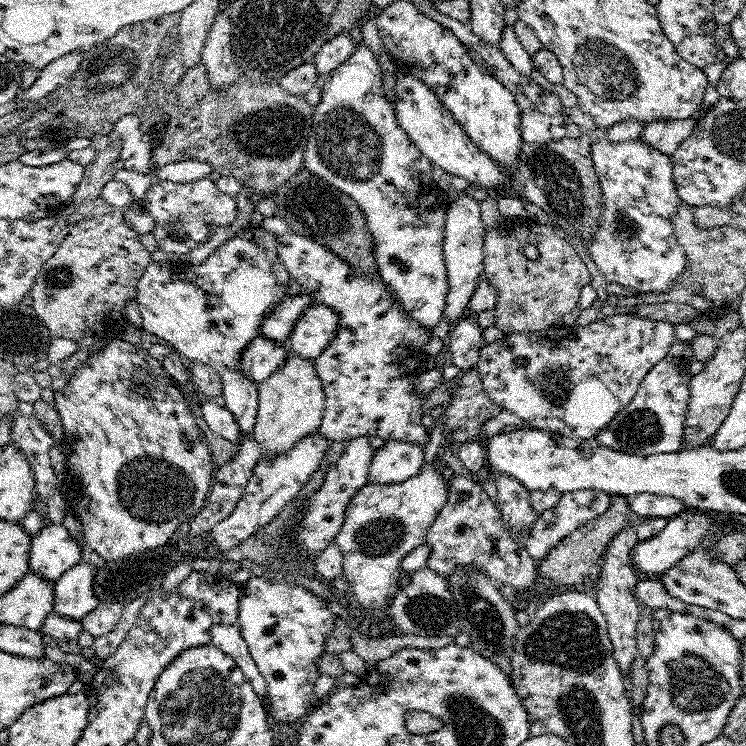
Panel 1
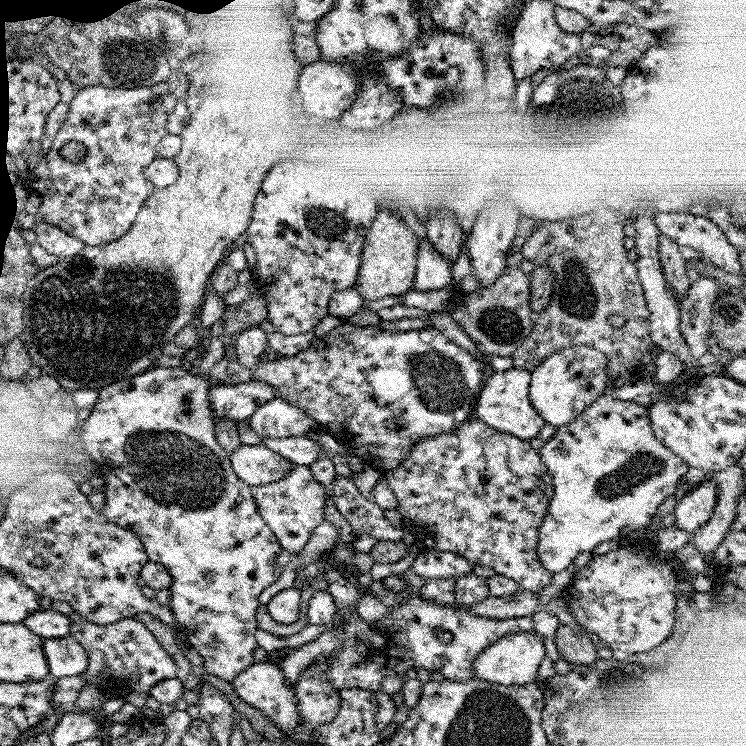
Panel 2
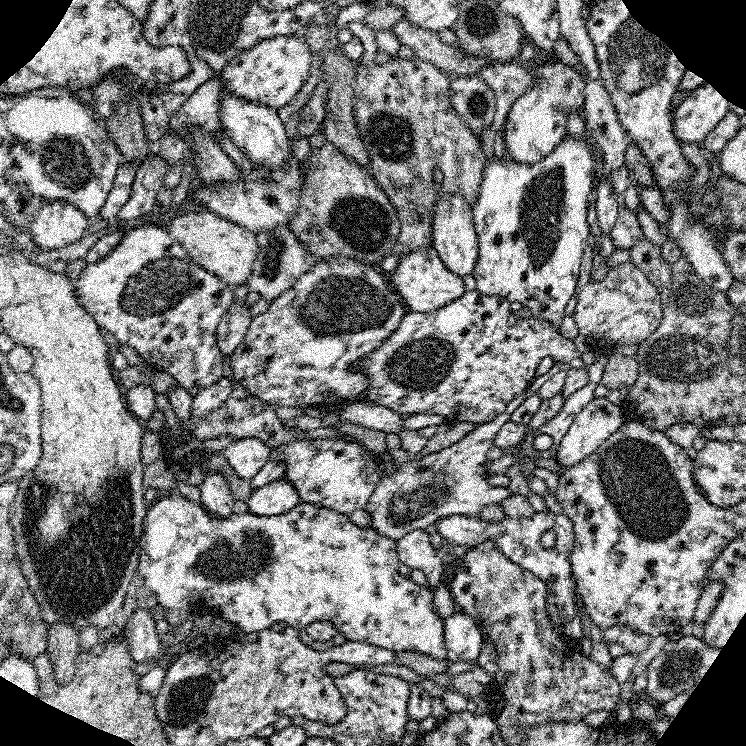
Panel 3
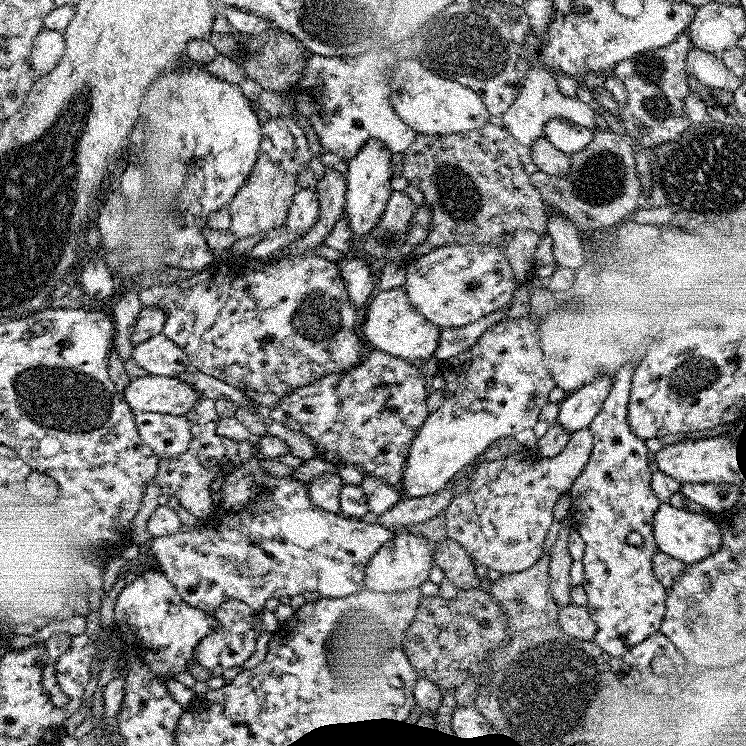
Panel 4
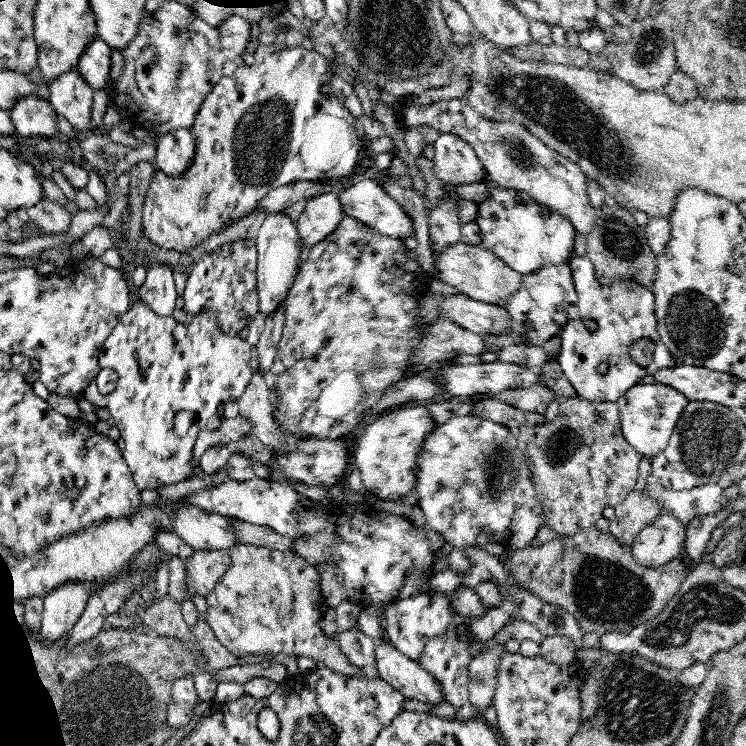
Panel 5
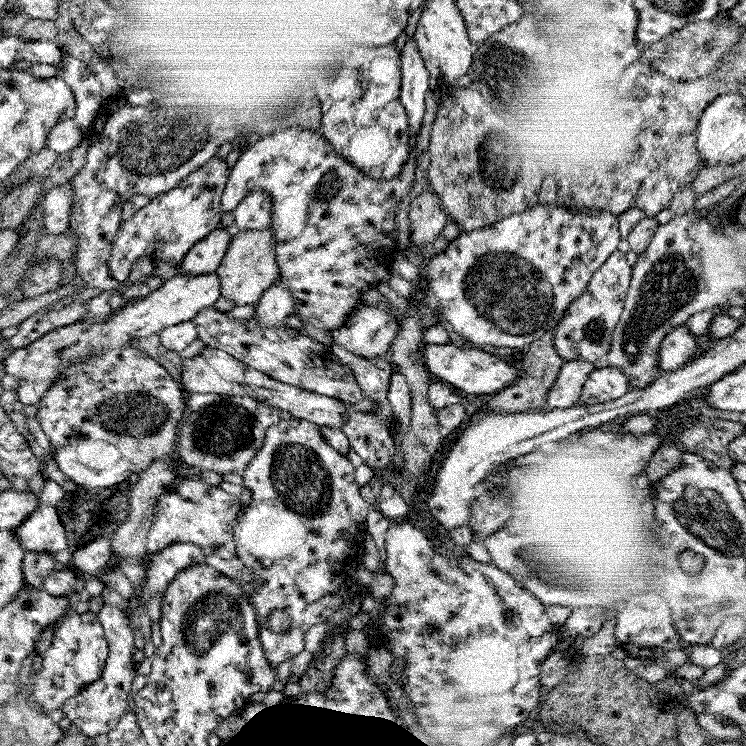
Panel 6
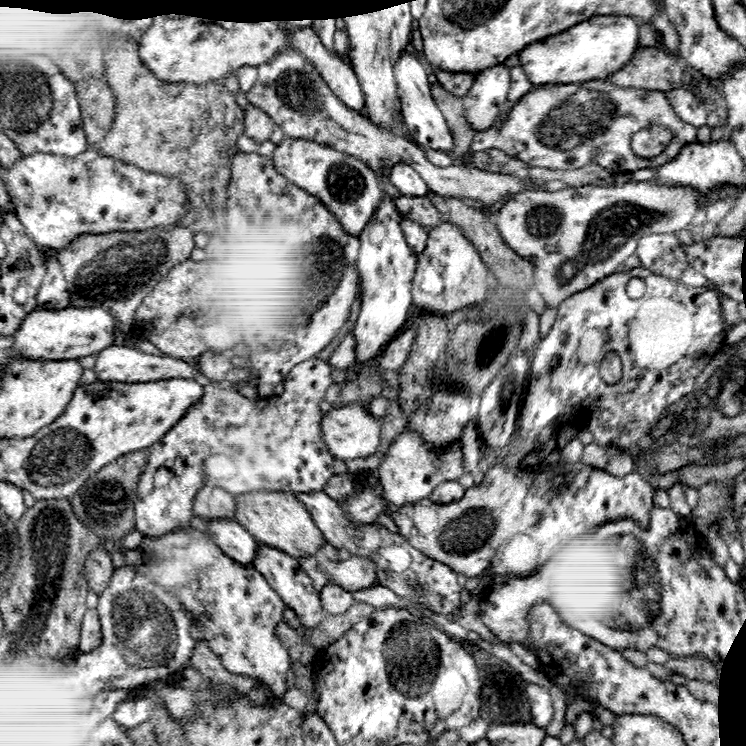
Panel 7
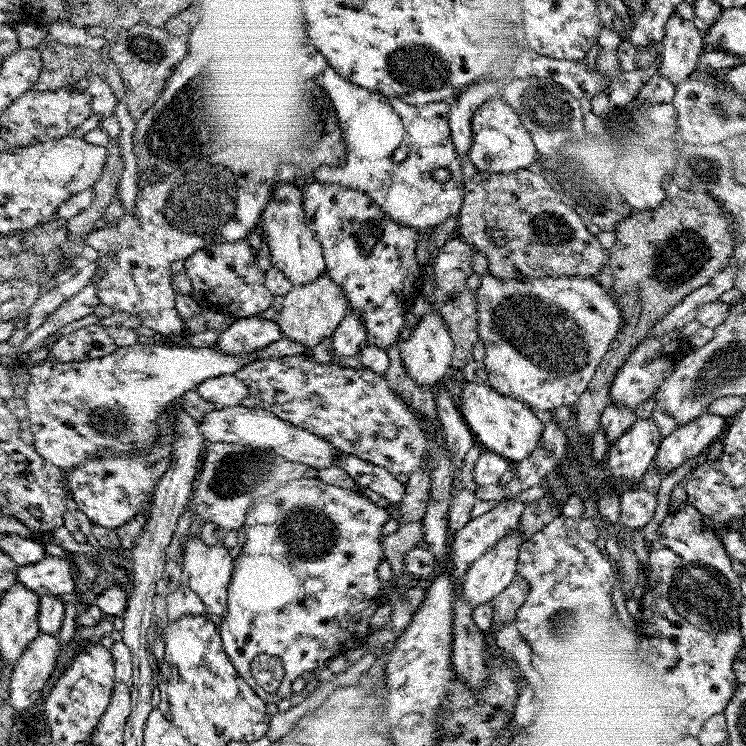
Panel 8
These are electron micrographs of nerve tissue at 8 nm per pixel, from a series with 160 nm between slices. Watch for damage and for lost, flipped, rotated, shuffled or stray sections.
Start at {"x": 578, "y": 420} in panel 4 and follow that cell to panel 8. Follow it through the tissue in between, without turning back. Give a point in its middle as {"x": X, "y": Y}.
{"x": 676, "y": 449}

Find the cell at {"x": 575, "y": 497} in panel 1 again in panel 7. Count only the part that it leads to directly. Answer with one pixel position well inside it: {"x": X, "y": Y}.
{"x": 418, "y": 208}

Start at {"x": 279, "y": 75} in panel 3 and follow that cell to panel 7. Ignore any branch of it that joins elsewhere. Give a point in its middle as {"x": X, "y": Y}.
{"x": 48, "y": 333}

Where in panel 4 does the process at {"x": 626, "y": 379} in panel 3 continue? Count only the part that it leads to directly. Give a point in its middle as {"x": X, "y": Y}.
{"x": 459, "y": 568}

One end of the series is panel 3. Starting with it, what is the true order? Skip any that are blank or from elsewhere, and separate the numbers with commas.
3, 2, 4, 5, 8, 6, 7, 1

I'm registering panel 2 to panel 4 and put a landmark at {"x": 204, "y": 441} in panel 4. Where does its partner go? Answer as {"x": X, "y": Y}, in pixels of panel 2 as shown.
{"x": 329, "y": 521}

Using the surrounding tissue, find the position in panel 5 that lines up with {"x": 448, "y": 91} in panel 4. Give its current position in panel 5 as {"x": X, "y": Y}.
{"x": 658, "y": 431}

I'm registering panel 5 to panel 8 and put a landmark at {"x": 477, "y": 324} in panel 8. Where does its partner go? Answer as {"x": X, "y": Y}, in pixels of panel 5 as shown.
{"x": 485, "y": 422}

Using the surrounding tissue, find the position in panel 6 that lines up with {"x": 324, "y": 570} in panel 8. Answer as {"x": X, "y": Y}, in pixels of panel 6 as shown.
{"x": 323, "y": 518}

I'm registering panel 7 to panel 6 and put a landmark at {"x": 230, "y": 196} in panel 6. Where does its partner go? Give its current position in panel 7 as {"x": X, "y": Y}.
{"x": 191, "y": 539}

